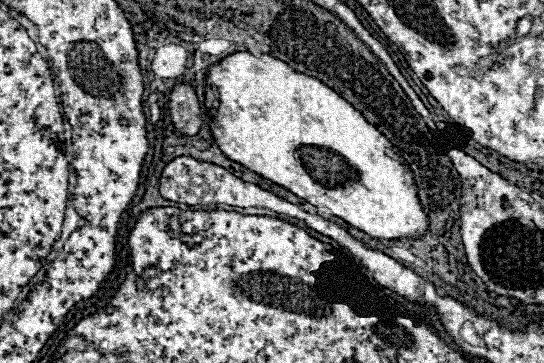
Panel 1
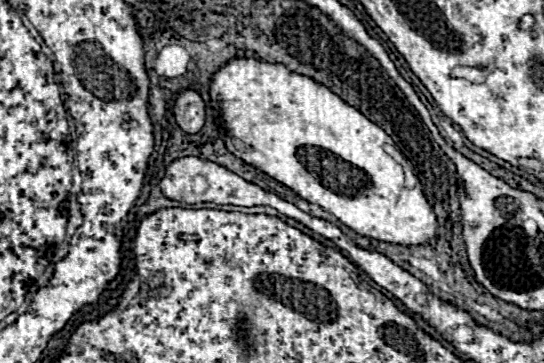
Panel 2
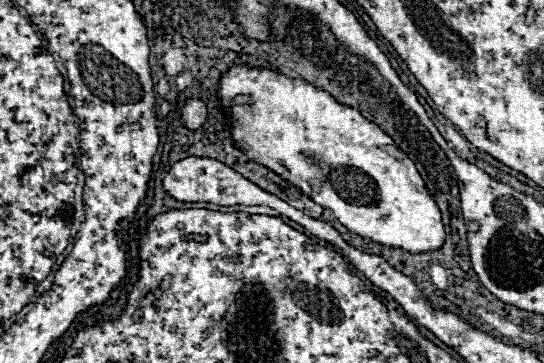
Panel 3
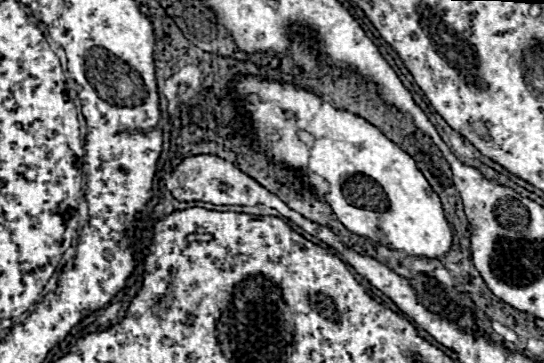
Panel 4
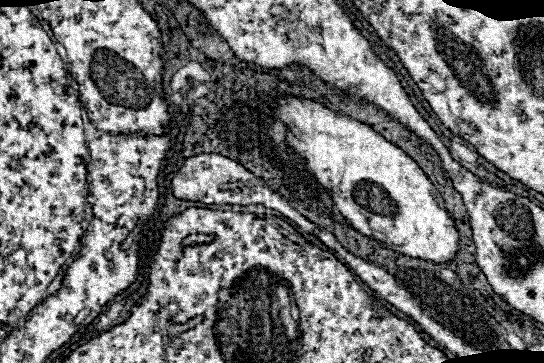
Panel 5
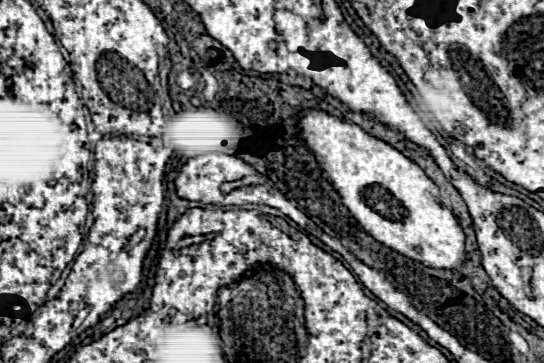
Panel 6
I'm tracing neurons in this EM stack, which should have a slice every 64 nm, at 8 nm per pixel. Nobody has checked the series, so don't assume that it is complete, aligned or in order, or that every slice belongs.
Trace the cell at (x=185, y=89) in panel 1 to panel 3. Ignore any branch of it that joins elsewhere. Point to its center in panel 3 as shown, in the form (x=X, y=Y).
(x=193, y=112)

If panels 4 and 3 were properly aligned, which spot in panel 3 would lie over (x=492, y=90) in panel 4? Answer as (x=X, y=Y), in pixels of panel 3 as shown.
(x=492, y=90)

